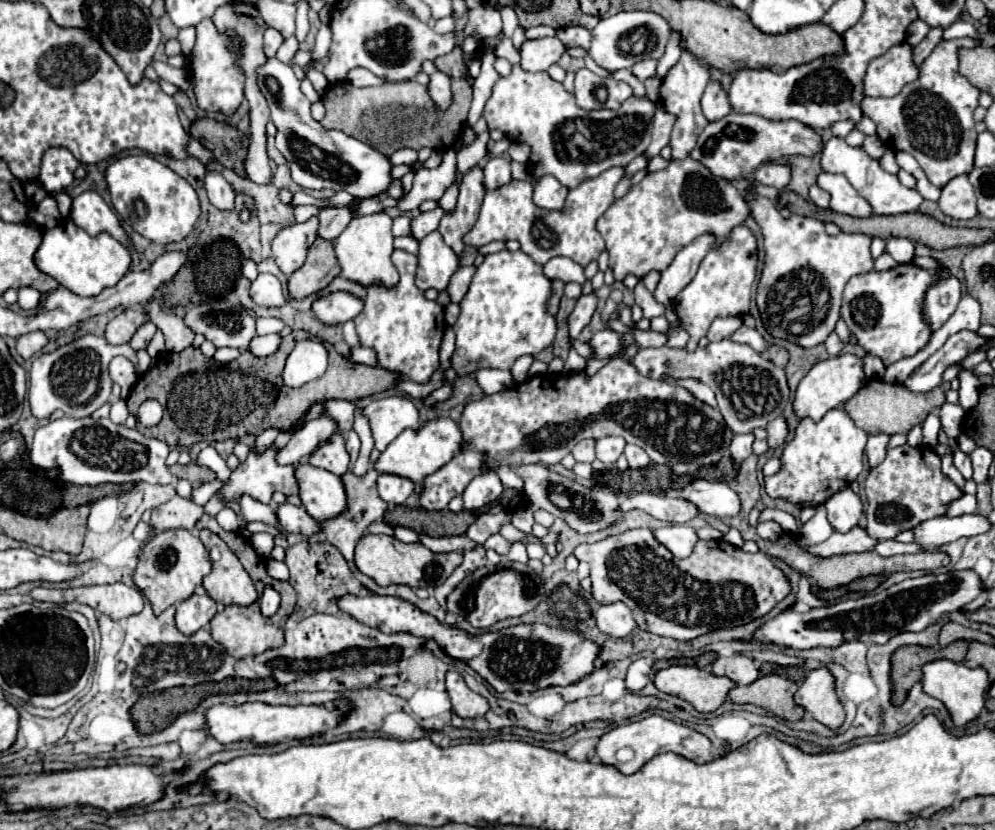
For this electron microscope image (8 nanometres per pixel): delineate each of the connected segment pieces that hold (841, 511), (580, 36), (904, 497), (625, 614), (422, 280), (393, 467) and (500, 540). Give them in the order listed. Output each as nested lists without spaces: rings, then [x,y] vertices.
[[[845,487],[843,491],[837,491],[831,495],[831,499],[825,501],[829,523],[835,531],[845,533],[851,527],[855,527],[863,515],[863,503],[857,493],[853,493],[851,487]]]
[[[561,27],[561,29],[557,29],[557,37],[567,47],[589,49],[589,45],[591,45],[591,35],[589,35],[589,31],[585,27]]]
[[[901,445],[887,453],[885,461],[871,469],[865,481],[867,531],[875,539],[893,539],[905,529],[913,529],[925,519],[945,513],[945,505],[963,495],[943,473],[941,459],[931,447]]]
[[[611,603],[603,605],[597,611],[595,623],[601,633],[611,635],[611,637],[625,637],[635,629],[635,621],[631,617],[631,609],[623,603]]]
[[[431,231],[423,241],[419,241],[419,269],[415,279],[419,289],[447,289],[449,279],[457,269],[457,255],[443,243],[439,231]]]
[[[433,419],[425,423],[419,431],[403,431],[379,457],[373,465],[381,473],[393,473],[401,477],[409,477],[415,483],[421,483],[427,475],[435,473],[443,465],[447,465],[455,455],[459,455],[459,447],[463,447],[463,433],[453,419]]]
[[[495,533],[495,535],[491,535],[491,537],[483,543],[483,547],[485,547],[486,550],[495,549],[497,553],[503,556],[508,553],[511,543],[499,535],[499,533]]]

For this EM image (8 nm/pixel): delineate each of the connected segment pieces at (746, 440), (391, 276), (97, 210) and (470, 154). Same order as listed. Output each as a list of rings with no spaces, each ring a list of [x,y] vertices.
[[[753,433],[735,435],[733,441],[731,441],[731,457],[733,457],[733,461],[741,463],[743,459],[747,459],[753,453],[753,441],[755,441]]]
[[[387,213],[355,217],[347,225],[347,229],[335,241],[335,255],[341,265],[341,277],[361,283],[365,287],[371,287],[371,285],[395,287],[395,283],[399,281],[399,275],[395,271],[395,265],[391,263],[391,253],[393,253],[391,225],[393,225],[393,219]]]
[[[85,191],[71,201],[69,219],[77,227],[87,231],[89,235],[99,235],[105,231],[105,233],[113,235],[115,239],[123,241],[125,245],[129,245],[129,239],[117,219],[117,215],[113,215],[109,205],[95,191]]]
[[[487,130],[478,135],[472,144],[457,153],[456,169],[460,173],[465,174],[487,155],[486,145],[489,139],[490,134]]]

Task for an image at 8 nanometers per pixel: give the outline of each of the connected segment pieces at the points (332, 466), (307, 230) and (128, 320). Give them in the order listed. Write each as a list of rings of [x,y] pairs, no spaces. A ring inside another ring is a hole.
[[[333,435],[323,447],[319,447],[309,463],[313,467],[321,467],[321,469],[327,469],[335,475],[345,475],[349,471],[349,455],[345,451],[345,439],[343,435]]]
[[[311,217],[309,221],[289,225],[275,235],[271,243],[273,259],[287,277],[305,263],[307,251],[315,241],[317,231],[319,231],[319,217]]]
[[[129,307],[123,313],[119,313],[115,319],[111,319],[107,323],[105,329],[105,339],[111,345],[121,345],[121,343],[129,343],[129,339],[133,337],[133,333],[145,323],[145,315],[137,309],[137,307]]]

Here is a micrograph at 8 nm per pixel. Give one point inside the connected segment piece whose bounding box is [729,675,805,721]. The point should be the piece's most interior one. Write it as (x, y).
(774, 693)

